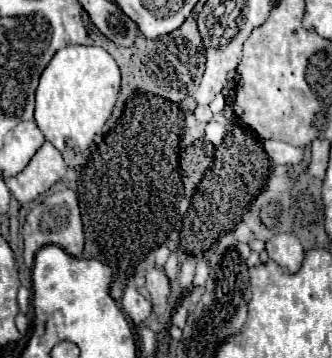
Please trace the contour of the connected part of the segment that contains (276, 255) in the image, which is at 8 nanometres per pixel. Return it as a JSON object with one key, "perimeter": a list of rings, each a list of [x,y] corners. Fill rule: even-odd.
{"perimeter":[[[280,233],[266,243],[270,261],[282,267],[288,273],[296,273],[304,261],[304,249],[300,241],[290,233]]]}

